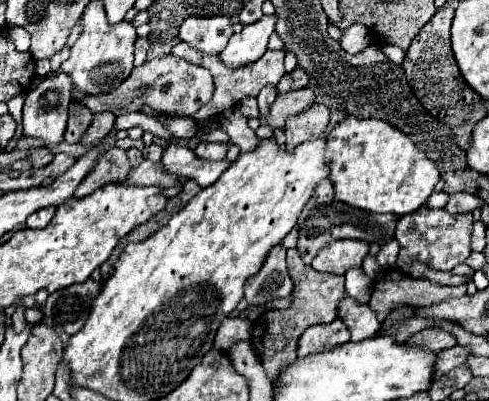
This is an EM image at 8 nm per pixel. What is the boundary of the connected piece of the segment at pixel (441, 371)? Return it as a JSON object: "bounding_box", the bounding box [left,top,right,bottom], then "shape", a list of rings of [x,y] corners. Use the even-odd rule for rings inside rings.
{"bounding_box":[433,344,469,380],"shape":[[[459,344],[453,346],[453,348],[449,348],[449,350],[437,352],[437,370],[433,372],[433,380],[439,380],[441,376],[445,376],[455,366],[461,366],[467,354],[469,354],[469,350],[463,348],[463,346],[459,346]]]}

